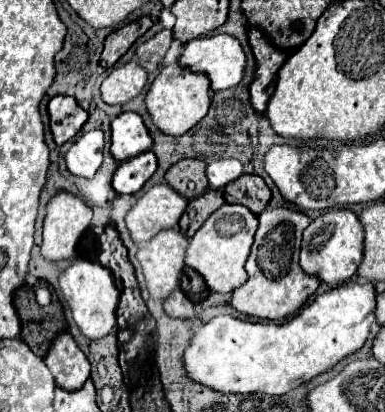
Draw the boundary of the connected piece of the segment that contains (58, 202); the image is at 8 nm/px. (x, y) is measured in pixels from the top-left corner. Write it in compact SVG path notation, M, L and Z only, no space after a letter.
M57 193L49 205L43 223L41 255L49 261L65 261L75 255L83 231L89 227L93 211L71 193Z

